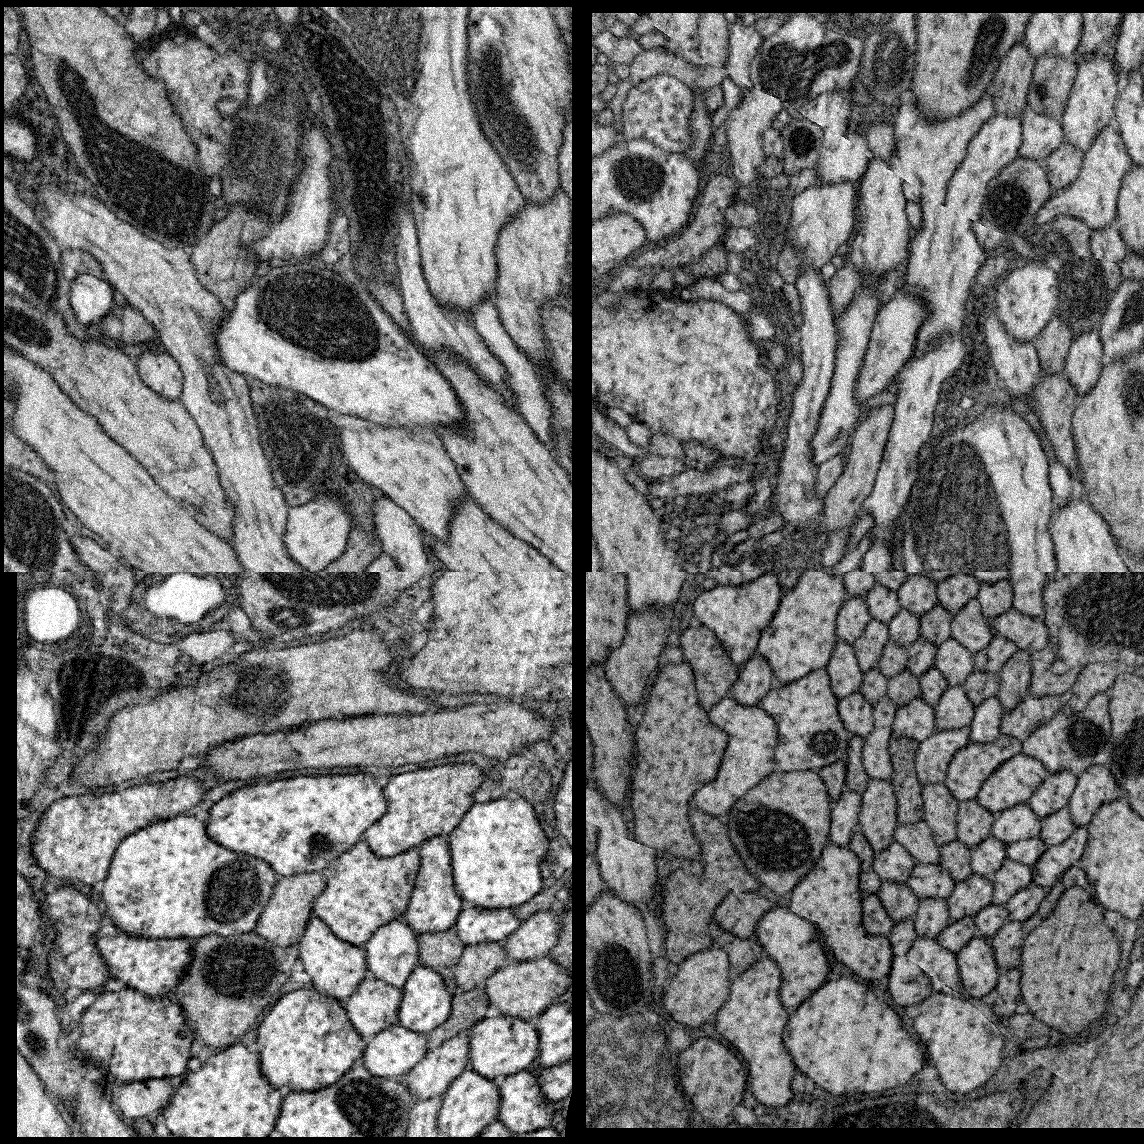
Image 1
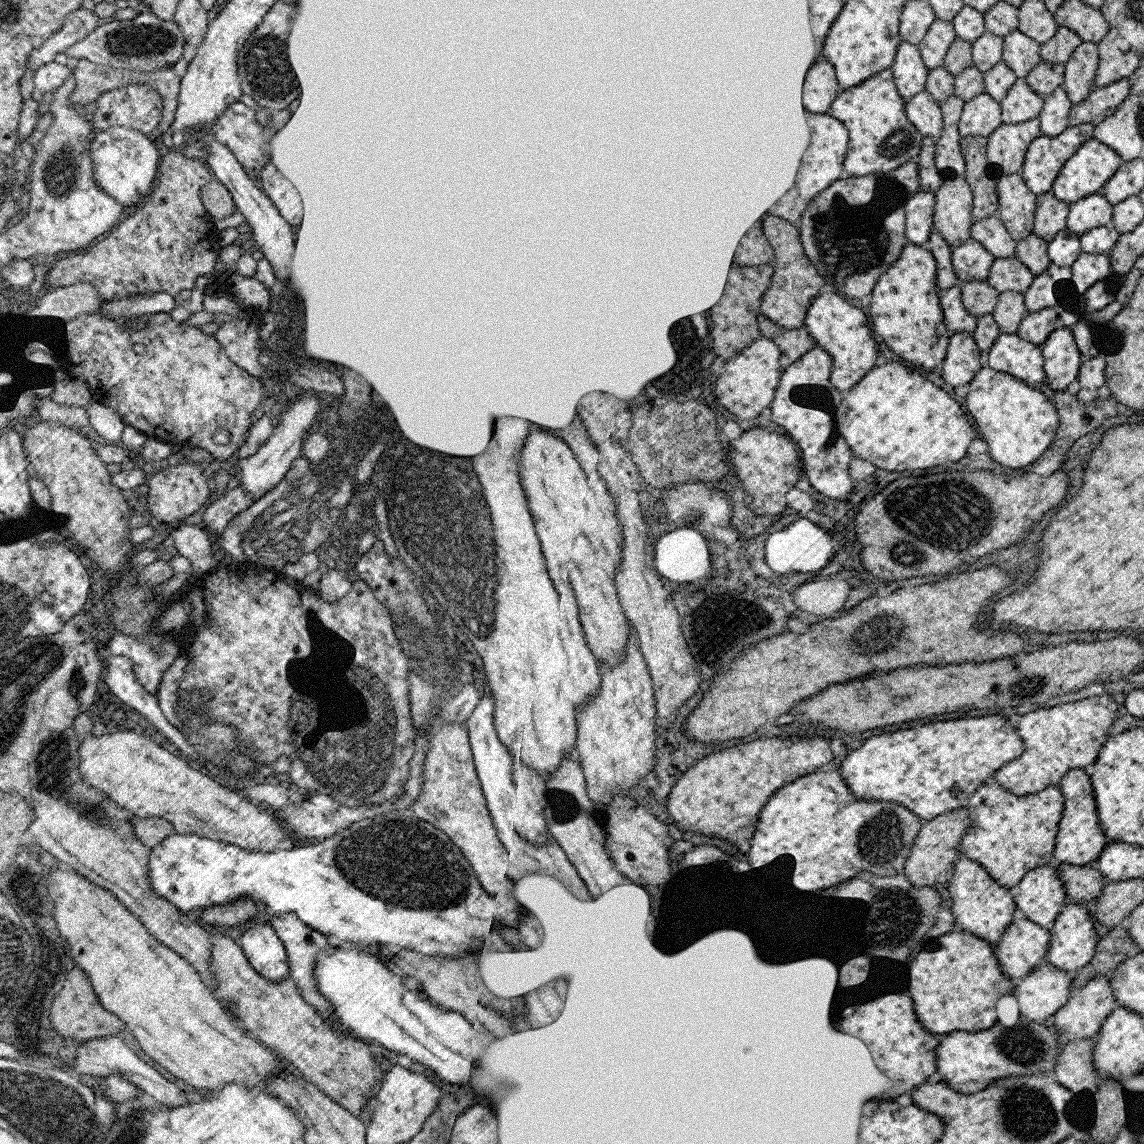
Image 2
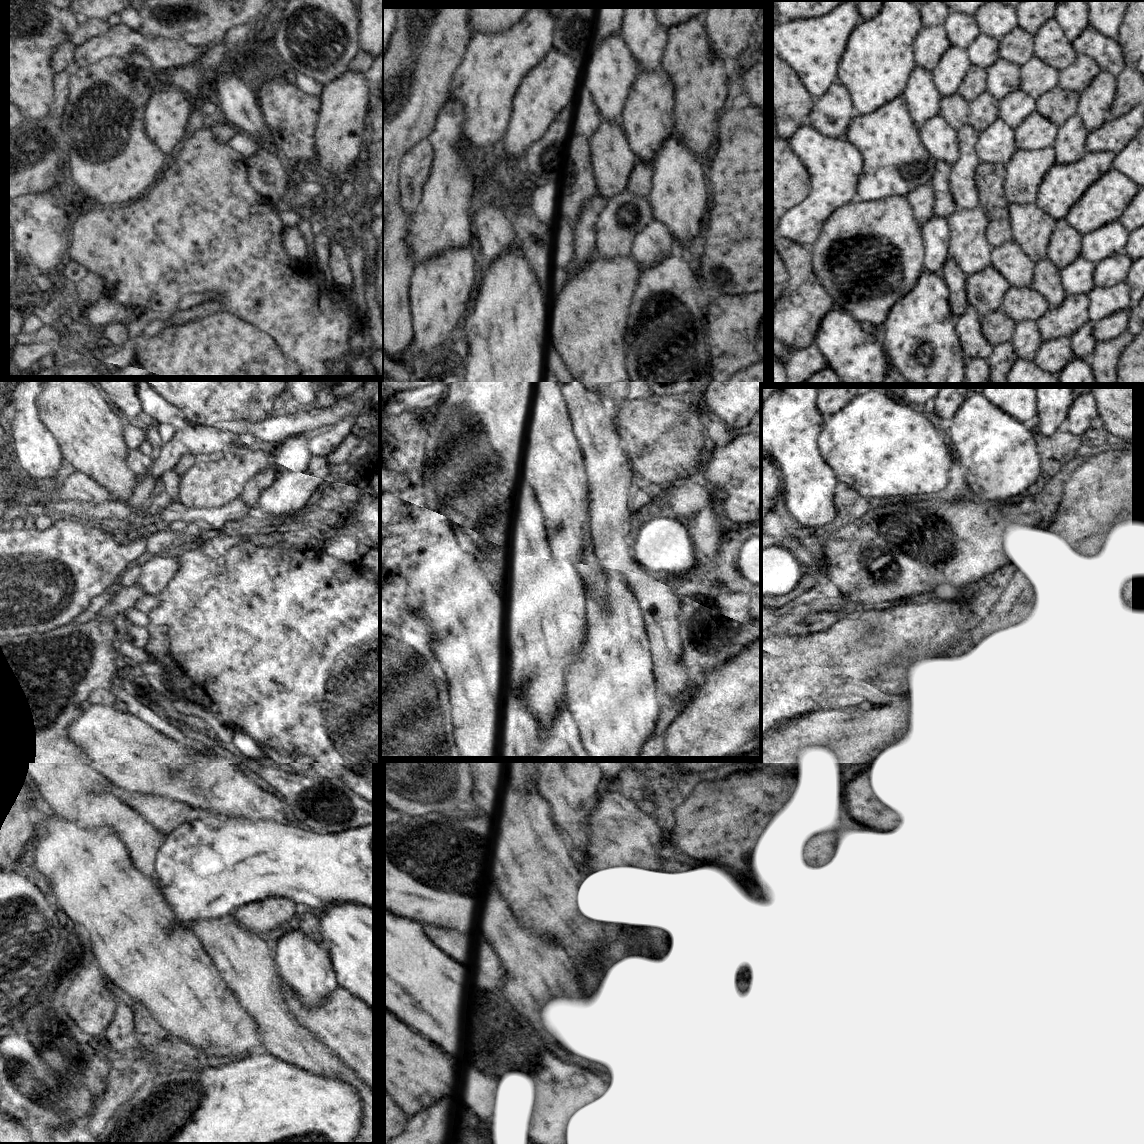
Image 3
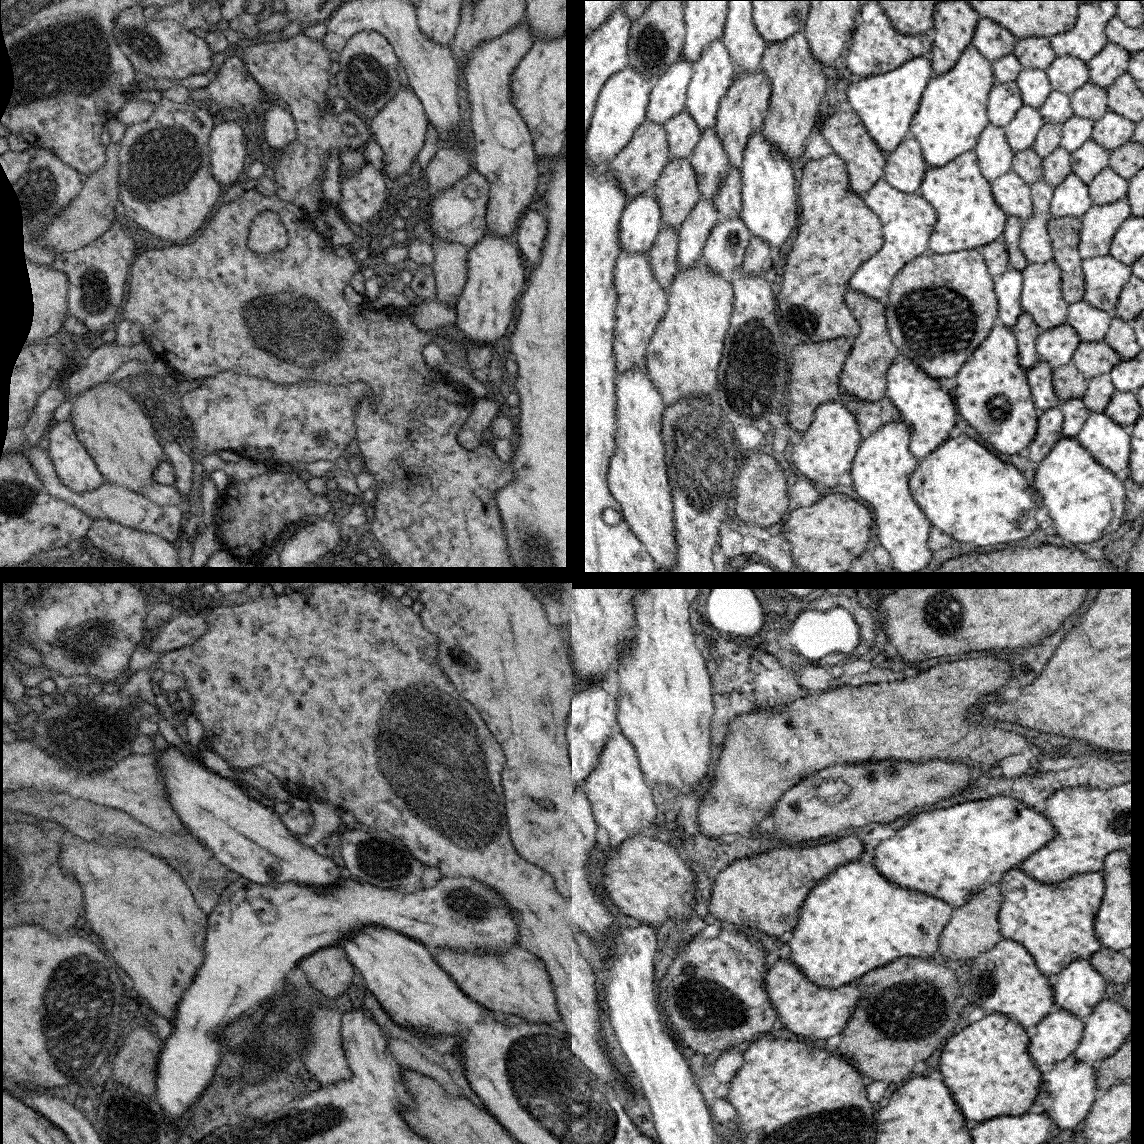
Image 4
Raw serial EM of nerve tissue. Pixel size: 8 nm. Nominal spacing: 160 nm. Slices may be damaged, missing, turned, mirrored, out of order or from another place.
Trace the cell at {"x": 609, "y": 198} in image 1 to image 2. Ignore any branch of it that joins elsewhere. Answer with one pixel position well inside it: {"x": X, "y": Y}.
{"x": 126, "y": 164}

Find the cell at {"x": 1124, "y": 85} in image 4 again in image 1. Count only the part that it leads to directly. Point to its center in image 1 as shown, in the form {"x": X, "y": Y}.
{"x": 968, "y": 626}

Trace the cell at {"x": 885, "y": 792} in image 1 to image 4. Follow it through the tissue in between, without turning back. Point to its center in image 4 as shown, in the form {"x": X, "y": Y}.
{"x": 1041, "y": 288}

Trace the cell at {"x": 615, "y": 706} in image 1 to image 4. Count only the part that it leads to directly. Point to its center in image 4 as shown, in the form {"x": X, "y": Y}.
{"x": 795, "y": 80}

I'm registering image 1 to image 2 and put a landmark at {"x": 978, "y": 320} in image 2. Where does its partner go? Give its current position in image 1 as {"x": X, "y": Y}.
{"x": 890, "y": 933}

